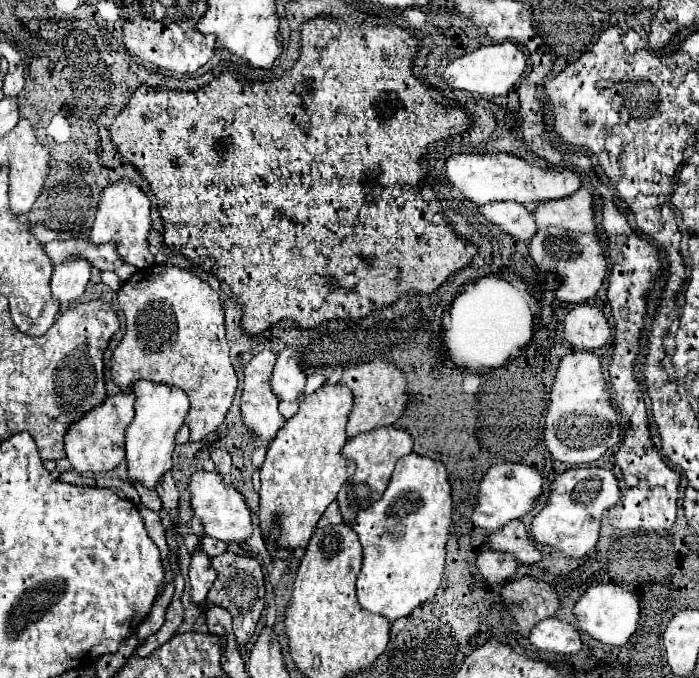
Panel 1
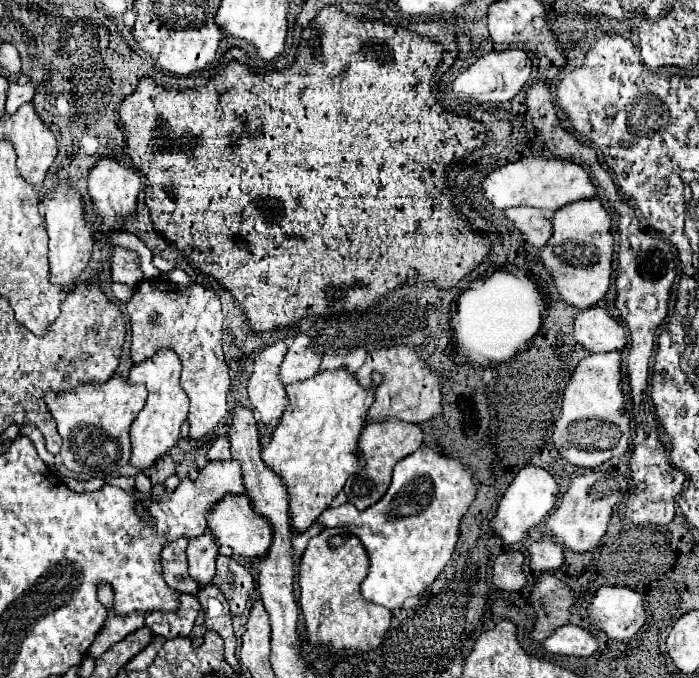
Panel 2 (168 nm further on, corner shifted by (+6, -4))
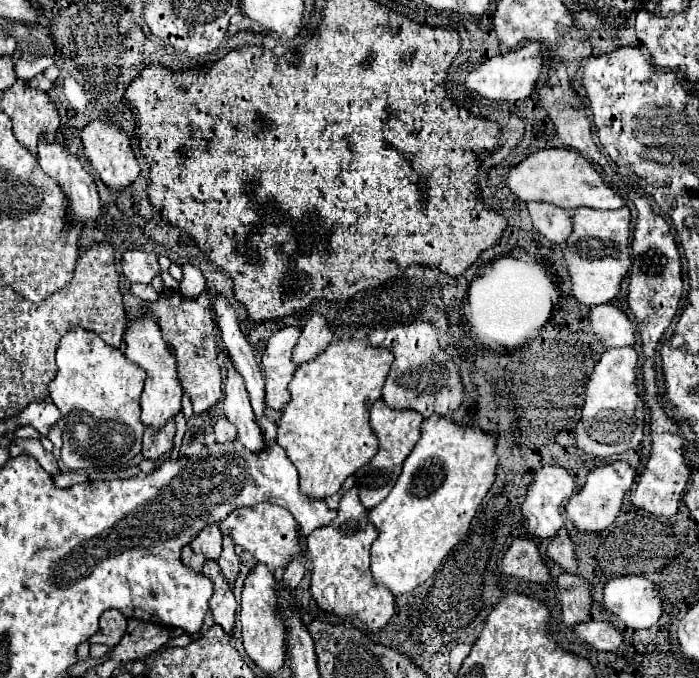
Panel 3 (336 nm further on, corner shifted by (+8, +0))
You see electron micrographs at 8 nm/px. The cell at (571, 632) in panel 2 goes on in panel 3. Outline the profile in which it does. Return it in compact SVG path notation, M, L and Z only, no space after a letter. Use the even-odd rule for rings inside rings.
M584 622L580 626L576 626L576 634L580 636L580 640L592 644L596 650L616 650L622 644L622 632L618 628L614 628L608 622Z

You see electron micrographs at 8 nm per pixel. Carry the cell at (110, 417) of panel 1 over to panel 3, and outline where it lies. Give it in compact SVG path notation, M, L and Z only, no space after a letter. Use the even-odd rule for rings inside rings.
M78 326L62 336L56 364L58 374L48 388L50 398L60 410L58 428L64 434L62 462L70 470L102 470L136 458L144 432L144 424L140 422L144 368L130 362L122 350L108 346L94 332Z

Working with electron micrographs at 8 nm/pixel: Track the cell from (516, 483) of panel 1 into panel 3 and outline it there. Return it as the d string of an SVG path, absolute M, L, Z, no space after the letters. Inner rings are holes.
M544 466L536 472L534 484L530 486L526 500L522 504L522 514L526 518L528 534L536 538L554 538L556 532L564 526L564 506L576 488L574 478L562 466Z

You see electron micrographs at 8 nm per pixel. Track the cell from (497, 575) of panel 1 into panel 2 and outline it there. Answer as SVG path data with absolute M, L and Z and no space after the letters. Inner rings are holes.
M504 552L494 560L492 582L500 590L520 590L526 584L526 576L522 572L524 556L522 552Z

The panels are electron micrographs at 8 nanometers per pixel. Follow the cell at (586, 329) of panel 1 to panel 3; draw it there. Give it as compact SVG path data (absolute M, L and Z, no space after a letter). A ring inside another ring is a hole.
M602 304L602 306L590 308L588 322L590 322L590 330L596 334L596 338L606 348L634 346L634 342L636 342L632 322L620 308L612 306L612 304Z

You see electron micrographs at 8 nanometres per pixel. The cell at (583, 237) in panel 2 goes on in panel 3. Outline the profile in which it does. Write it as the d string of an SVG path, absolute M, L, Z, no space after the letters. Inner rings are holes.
M578 208L574 212L574 232L566 242L564 256L572 278L572 294L584 306L612 302L624 276L630 270L630 208L594 210Z

